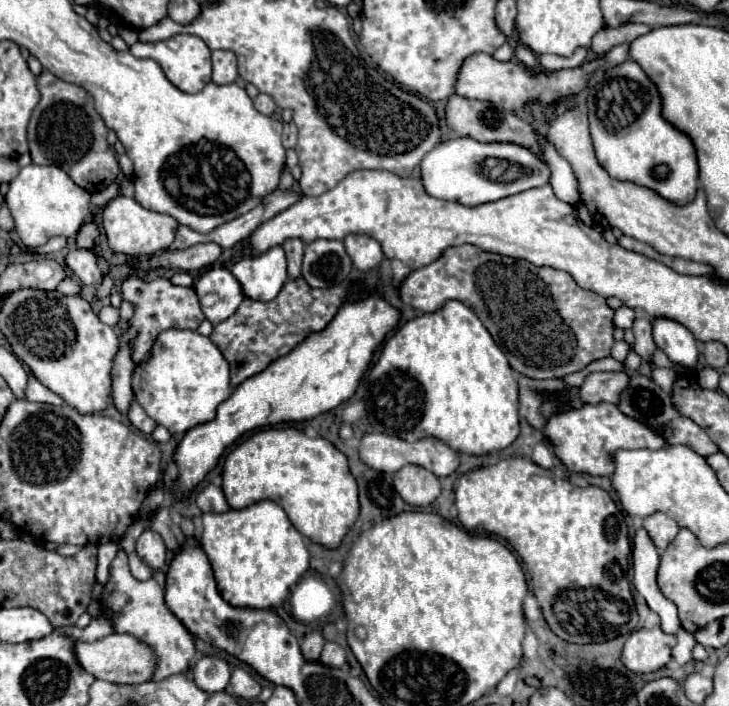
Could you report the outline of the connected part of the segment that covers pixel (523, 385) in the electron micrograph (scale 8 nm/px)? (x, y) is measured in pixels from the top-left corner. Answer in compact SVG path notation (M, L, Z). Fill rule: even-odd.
M517 375L519 381L519 415L535 429L543 429L547 419L555 413L577 409L583 405L579 389L565 385L561 379L527 379Z

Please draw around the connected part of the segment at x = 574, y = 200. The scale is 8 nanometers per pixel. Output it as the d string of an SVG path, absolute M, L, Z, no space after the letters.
M539 135L539 141L543 145L543 151L545 151L545 161L547 165L551 167L551 187L555 191L555 195L565 201L565 203L571 203L571 205L577 205L581 201L579 197L579 191L577 191L577 179L571 171L571 165L557 155L557 151L545 141L545 137Z

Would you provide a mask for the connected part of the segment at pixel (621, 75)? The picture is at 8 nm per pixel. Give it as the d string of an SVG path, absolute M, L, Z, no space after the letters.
M627 59L599 73L597 83L589 87L587 107L589 107L589 129L591 129L597 161L611 177L649 187L657 191L661 197L665 197L667 201L673 201L679 205L689 203L695 197L699 167L697 167L693 141L689 139L689 135L679 131L661 115L661 95L639 63L635 63L633 59Z

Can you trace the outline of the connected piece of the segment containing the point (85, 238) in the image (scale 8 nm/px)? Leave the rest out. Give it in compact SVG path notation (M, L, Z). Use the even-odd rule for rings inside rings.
M91 221L91 223L83 225L81 231L77 233L77 245L79 245L79 249L91 249L91 245L93 245L93 241L95 241L97 235L99 235L97 221Z

